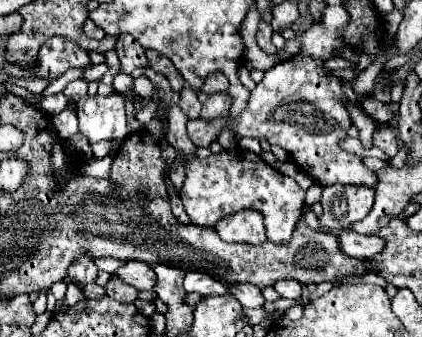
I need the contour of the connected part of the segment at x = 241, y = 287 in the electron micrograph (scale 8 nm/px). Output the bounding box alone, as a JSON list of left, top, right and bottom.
[228,283,264,307]

